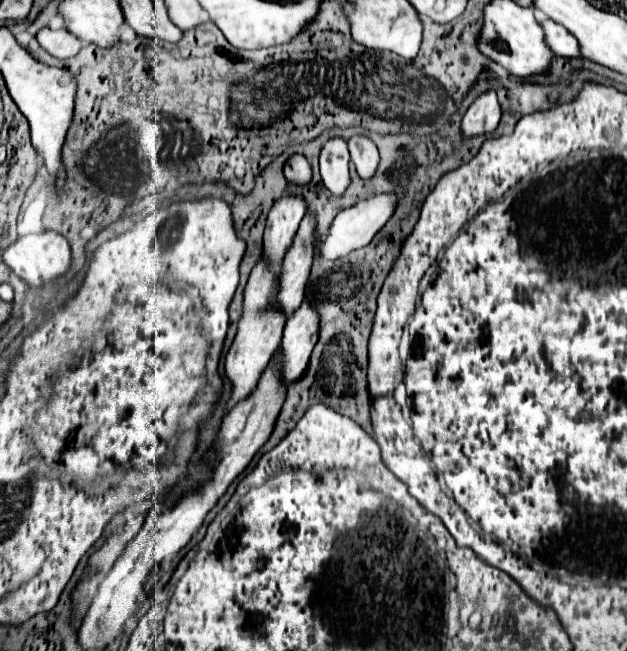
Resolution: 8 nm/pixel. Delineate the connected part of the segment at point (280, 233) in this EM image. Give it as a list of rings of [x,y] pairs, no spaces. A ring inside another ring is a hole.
[[[282,197],[270,209],[264,231],[264,261],[270,267],[278,267],[284,261],[284,253],[290,249],[294,235],[304,219],[306,205],[300,197]]]

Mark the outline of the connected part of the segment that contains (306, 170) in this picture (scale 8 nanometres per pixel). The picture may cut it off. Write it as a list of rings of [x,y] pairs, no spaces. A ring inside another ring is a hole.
[[[294,155],[288,159],[288,163],[284,167],[284,175],[286,175],[286,181],[296,187],[306,187],[312,181],[310,163],[302,155]]]

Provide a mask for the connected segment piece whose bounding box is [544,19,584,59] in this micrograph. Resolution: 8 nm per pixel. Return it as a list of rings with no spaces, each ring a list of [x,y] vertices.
[[[544,21],[544,33],[546,33],[546,41],[550,45],[550,49],[564,57],[564,59],[582,59],[584,55],[580,53],[580,45],[576,41],[576,37],[572,37],[572,33],[568,33],[562,25],[554,23],[554,21]]]

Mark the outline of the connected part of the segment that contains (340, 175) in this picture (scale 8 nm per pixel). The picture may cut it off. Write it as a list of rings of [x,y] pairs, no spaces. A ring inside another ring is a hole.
[[[330,139],[320,153],[320,175],[324,187],[334,197],[344,197],[350,185],[350,153],[344,139]]]

